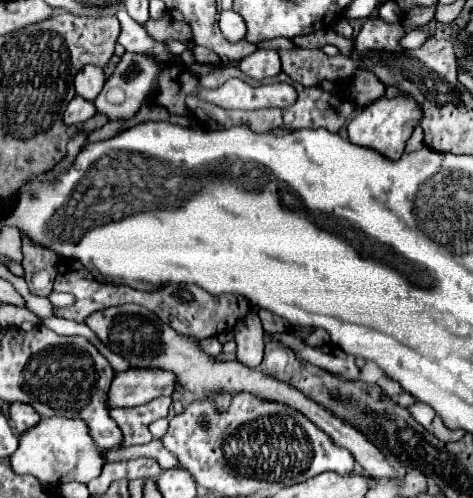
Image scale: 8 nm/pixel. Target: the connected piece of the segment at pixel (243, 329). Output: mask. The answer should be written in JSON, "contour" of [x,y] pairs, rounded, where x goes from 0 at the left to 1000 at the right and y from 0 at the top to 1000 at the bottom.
{"contour":[[[533,624],[516,641],[507,641],[507,649],[499,649],[495,673],[503,689],[499,721],[520,737],[545,737],[558,705],[558,661],[545,641],[545,629]]]}

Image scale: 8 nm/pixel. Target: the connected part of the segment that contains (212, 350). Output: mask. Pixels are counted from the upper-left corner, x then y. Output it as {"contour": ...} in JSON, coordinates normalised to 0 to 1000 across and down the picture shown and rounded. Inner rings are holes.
{"contour":[[[457,677],[425,683],[423,695],[440,709],[440,713],[459,715],[469,709],[469,691]]]}

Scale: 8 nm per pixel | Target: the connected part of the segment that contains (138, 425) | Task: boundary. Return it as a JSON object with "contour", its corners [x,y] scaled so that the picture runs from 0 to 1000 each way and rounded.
{"contour":[[[334,797],[321,801],[309,813],[271,817],[271,821],[233,821],[233,837],[249,849],[249,857],[262,869],[262,882],[254,898],[266,894],[309,894],[321,886],[321,869],[313,861],[317,849],[330,841],[342,841],[355,833],[364,801],[359,797]]]}

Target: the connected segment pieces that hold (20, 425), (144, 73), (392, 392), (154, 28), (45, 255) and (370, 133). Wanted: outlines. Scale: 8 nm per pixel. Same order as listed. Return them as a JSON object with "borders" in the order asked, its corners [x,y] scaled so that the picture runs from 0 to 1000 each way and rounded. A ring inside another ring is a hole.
{"borders":[[[[25,809],[21,813],[21,845],[25,845],[30,869],[42,873],[47,865],[72,857],[85,845],[85,833],[76,833],[76,825],[68,825],[68,817],[59,817],[55,809]]],[[[262,106],[262,110],[254,114],[254,122],[245,127],[241,147],[224,159],[220,179],[216,179],[211,191],[199,199],[203,223],[216,227],[216,231],[224,231],[228,243],[271,243],[271,239],[279,239],[279,235],[296,223],[304,199],[317,191],[321,167],[326,167],[330,151],[334,151],[334,127],[330,127],[321,114],[296,110],[296,106]],[[233,183],[262,183],[262,195],[241,199],[241,195],[233,191]]],[[[820,757],[805,759],[797,771],[808,779],[816,793],[829,799],[839,797],[852,785],[848,773],[841,767],[831,765]]],[[[347,30],[342,38],[313,38],[304,46],[304,58],[313,62],[313,70],[321,70],[334,82],[351,82],[351,78],[370,78],[385,82],[397,96],[408,98],[412,88],[402,66],[397,46],[389,42],[368,42],[359,30]],[[393,62],[393,66],[389,66]]],[[[47,468],[47,508],[51,508],[47,536],[55,544],[51,560],[63,576],[63,588],[101,596],[110,588],[110,572],[118,556],[118,528],[123,528],[118,508],[93,492],[72,488],[51,468]]],[[[808,195],[791,203],[782,215],[774,215],[770,223],[761,223],[736,247],[736,283],[757,295],[791,299],[816,319],[833,323],[833,319],[846,319],[846,311],[854,307],[854,287],[884,243],[888,243],[888,215],[871,195],[837,195],[837,199]]]]}

